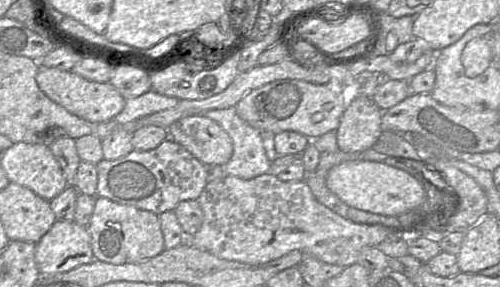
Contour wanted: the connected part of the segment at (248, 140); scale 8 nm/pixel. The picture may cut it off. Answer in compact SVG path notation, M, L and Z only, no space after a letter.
M235 106L208 110L199 115L217 122L232 139L233 154L224 165L226 175L249 180L269 173L271 161L264 149L263 133L241 119Z

